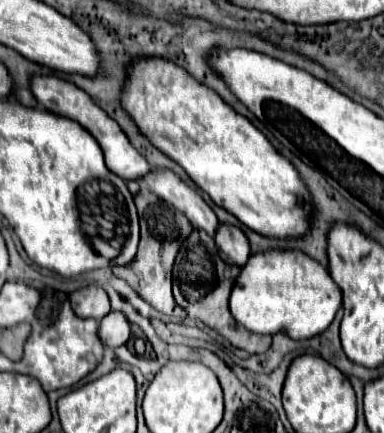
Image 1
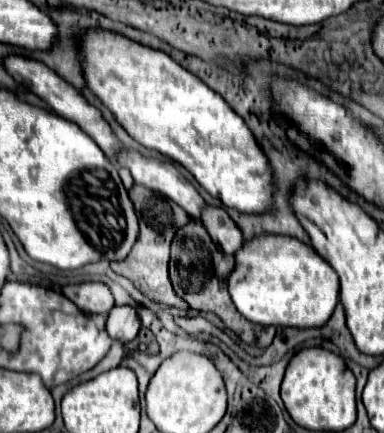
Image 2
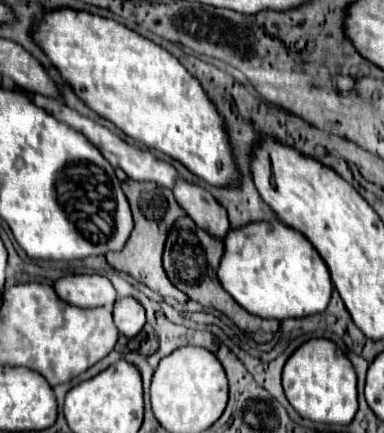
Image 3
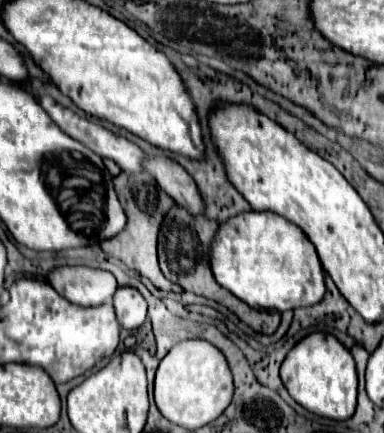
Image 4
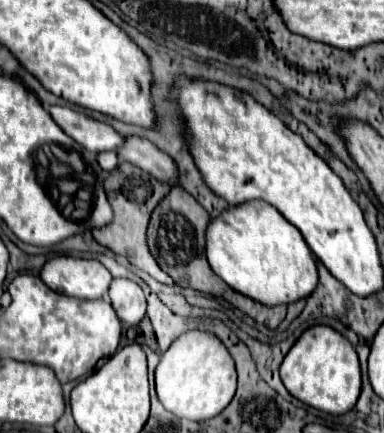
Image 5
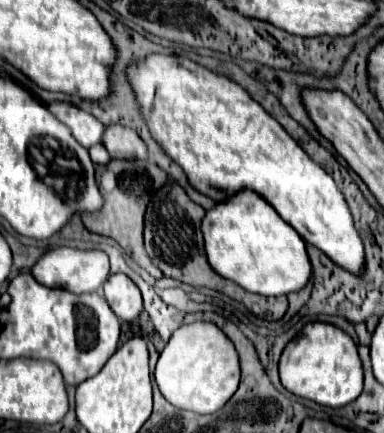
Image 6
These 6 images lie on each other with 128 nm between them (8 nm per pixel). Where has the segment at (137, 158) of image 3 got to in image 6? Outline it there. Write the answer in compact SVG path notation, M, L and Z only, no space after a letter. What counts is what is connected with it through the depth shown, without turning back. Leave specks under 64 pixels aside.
M50 102L48 110L60 120L64 122L72 136L84 146L90 148L94 144L100 142L102 132L104 132L104 124L100 124L90 112L70 104L70 102Z

